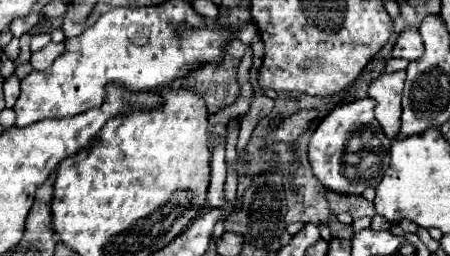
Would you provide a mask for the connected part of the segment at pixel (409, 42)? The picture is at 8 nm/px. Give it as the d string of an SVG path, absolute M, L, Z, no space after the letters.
M405 28L393 46L391 56L393 58L405 58L405 60L417 60L423 54L423 40L419 34L419 28Z

